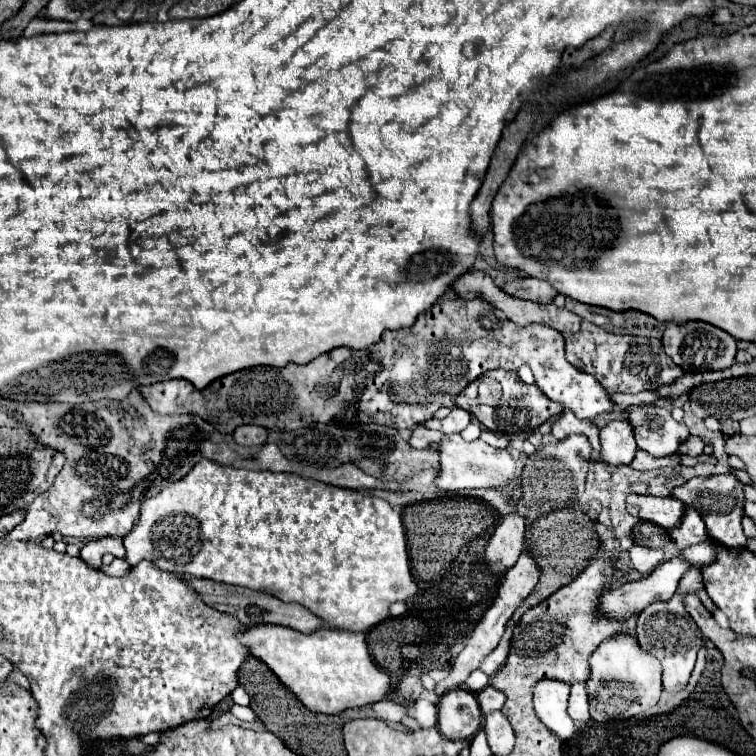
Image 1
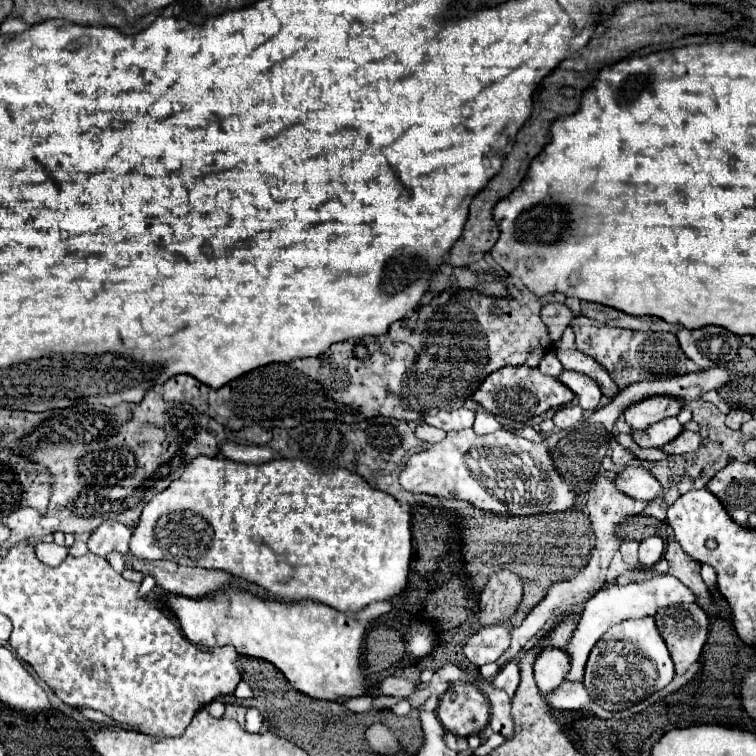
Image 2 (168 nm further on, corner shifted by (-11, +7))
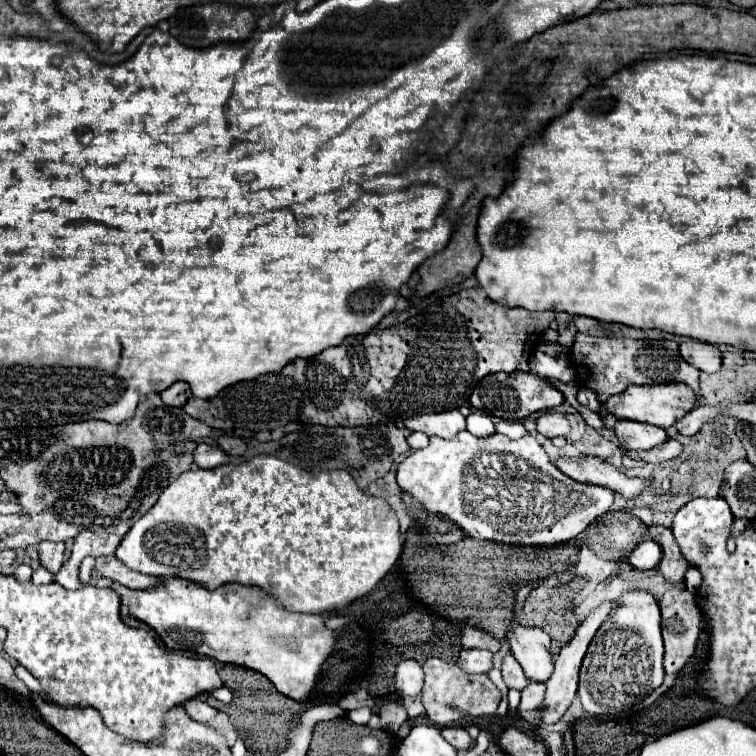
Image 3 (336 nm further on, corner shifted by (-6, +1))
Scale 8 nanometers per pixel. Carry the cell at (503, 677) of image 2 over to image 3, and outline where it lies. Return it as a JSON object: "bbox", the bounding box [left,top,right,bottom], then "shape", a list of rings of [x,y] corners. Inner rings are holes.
{"bbox":[501,654,529,690],"shape":[[[507,654],[503,658],[503,666],[501,666],[501,672],[503,672],[503,680],[507,684],[507,688],[517,688],[517,690],[523,690],[529,680],[525,678],[523,674],[523,668],[519,666],[519,662],[515,662],[515,658],[511,654]]]}

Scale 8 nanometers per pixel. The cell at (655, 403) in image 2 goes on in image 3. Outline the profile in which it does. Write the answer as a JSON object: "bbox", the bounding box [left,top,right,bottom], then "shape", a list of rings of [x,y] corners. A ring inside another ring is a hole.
{"bbox":[607,382,695,428],"shape":[[[671,382],[671,384],[653,384],[653,386],[627,386],[625,392],[611,396],[607,400],[607,408],[615,418],[627,418],[637,422],[647,422],[659,428],[673,426],[679,418],[683,418],[691,408],[695,408],[695,392],[691,386],[683,382]]]}

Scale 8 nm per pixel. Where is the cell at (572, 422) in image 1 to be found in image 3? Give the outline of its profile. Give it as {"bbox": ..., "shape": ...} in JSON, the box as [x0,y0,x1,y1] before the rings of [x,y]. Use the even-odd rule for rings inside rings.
{"bbox":[535,414,571,438],"shape":[[[543,414],[535,420],[537,424],[537,432],[543,434],[545,438],[555,438],[555,436],[567,436],[567,432],[570,431],[571,426],[567,422],[567,418],[563,414]]]}

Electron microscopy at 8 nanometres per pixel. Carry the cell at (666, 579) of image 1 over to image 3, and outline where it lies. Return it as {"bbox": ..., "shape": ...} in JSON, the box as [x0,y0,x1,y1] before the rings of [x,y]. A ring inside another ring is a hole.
{"bbox":[539,602,613,724],"shape":[[[607,602],[599,608],[595,608],[585,620],[583,624],[577,628],[577,634],[573,636],[573,640],[559,652],[559,656],[555,658],[555,670],[551,674],[551,678],[547,680],[547,692],[545,692],[545,698],[543,698],[543,706],[539,708],[541,710],[541,722],[543,724],[555,724],[563,718],[563,714],[567,712],[567,708],[571,706],[575,694],[577,694],[577,680],[579,680],[579,666],[581,666],[581,660],[585,656],[585,650],[591,642],[591,638],[595,636],[595,632],[599,630],[599,626],[603,624],[603,620],[607,618],[607,614],[611,612],[613,608],[613,602]]]}

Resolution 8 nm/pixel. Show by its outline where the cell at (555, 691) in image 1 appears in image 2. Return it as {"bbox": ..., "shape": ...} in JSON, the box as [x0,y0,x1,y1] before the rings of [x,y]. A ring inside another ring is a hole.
{"bbox":[534,648,568,694],"shape":[[[558,648],[542,650],[538,660],[534,662],[534,678],[538,684],[538,690],[542,694],[554,692],[556,686],[560,686],[568,676],[568,654],[564,654]]]}

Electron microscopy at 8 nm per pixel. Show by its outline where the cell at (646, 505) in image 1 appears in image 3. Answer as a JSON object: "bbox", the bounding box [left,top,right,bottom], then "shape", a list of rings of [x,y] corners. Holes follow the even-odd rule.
{"bbox":[553,456,645,498],"shape":[[[559,456],[553,462],[563,474],[571,476],[577,482],[587,482],[587,484],[597,484],[611,488],[617,494],[623,494],[625,498],[635,498],[641,494],[645,480],[641,478],[629,478],[623,472],[619,472],[613,464],[597,458],[597,456],[583,456],[583,458],[569,458],[569,456]]]}

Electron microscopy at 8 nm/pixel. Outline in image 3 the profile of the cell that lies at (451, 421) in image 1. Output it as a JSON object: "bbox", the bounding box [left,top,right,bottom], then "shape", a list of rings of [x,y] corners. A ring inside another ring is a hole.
{"bbox":[405,410,465,438],"shape":[[[447,410],[437,414],[419,414],[405,420],[405,428],[411,432],[423,432],[427,436],[453,438],[457,432],[465,430],[465,418],[459,410]]]}

